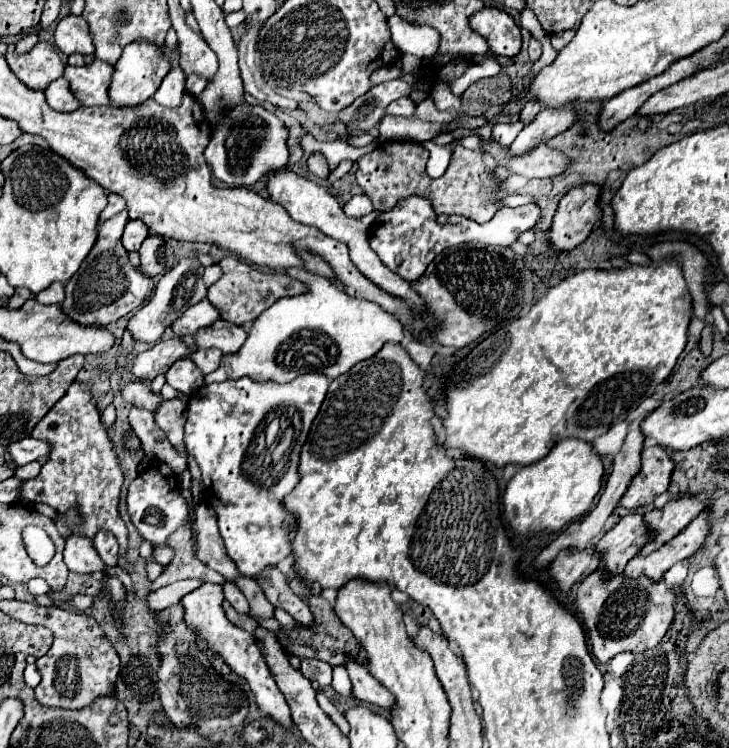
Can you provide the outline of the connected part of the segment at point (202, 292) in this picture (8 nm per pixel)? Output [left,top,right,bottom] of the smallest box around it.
[128,257,206,343]

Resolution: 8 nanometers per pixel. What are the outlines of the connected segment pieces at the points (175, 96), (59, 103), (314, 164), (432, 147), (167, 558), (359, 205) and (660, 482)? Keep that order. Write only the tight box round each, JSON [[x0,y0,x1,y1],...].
[[154,65,186,107],[46,77,80,111],[308,155,330,179],[424,141,451,179],[154,545,174,565],[344,193,374,217],[620,445,674,509]]

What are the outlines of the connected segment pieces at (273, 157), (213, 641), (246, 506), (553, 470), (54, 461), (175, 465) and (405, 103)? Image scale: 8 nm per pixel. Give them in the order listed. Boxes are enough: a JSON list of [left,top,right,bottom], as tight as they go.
[[204,103,288,187],[180,583,292,729],[184,371,328,579],[502,439,604,535],[22,381,131,572],[128,407,188,475],[386,97,416,117]]

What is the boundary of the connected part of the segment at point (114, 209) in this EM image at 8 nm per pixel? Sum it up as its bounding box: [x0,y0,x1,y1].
[100,193,126,221]

